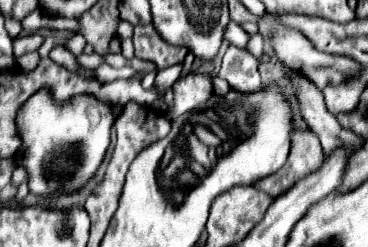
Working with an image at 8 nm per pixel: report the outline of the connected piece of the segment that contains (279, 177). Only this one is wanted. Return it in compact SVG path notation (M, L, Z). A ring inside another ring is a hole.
M294 130L292 152L284 168L280 168L280 172L274 172L272 176L266 176L264 180L258 180L256 188L260 188L262 192L268 192L272 198L278 198L286 190L290 190L298 180L318 170L324 158L326 156L322 152L322 146L310 130Z

